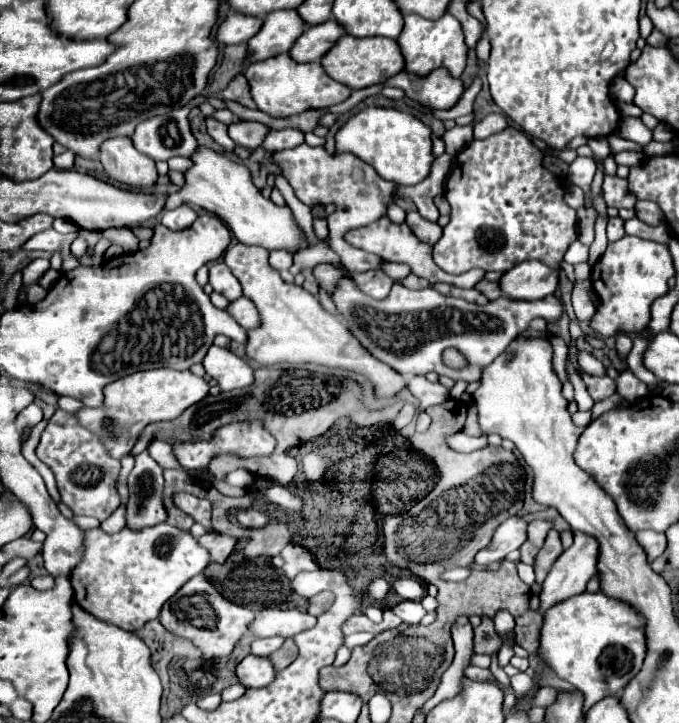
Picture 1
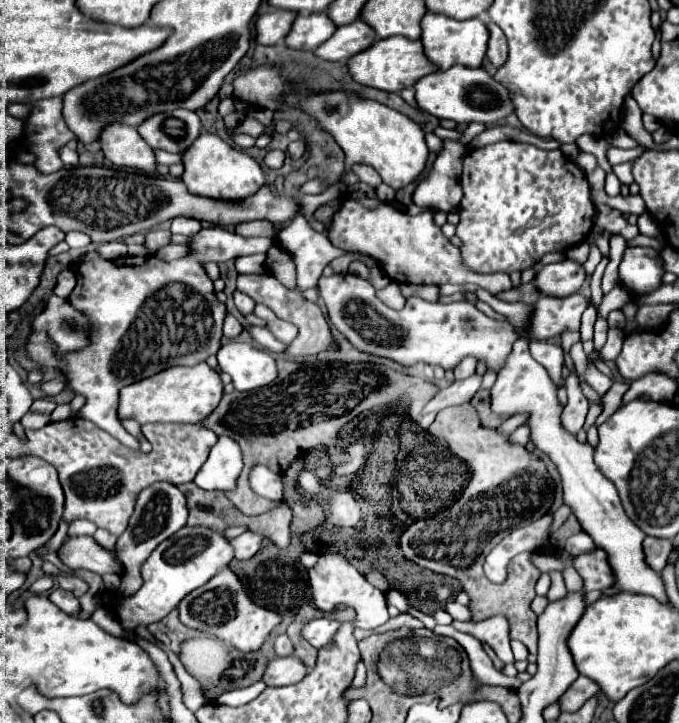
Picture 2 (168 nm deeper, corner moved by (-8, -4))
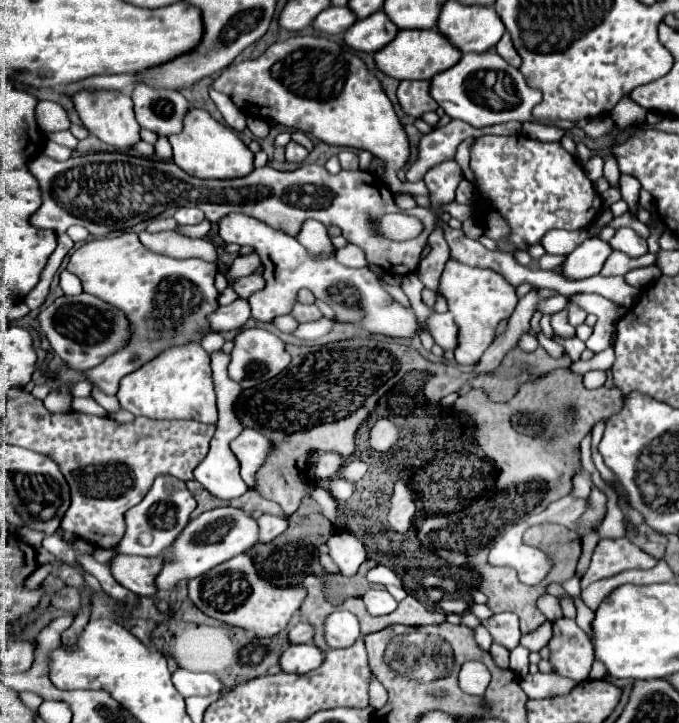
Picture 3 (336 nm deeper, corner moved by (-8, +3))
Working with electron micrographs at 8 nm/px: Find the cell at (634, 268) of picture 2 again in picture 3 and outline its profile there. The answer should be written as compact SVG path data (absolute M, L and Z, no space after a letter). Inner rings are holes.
M619 228L609 244L615 250L621 250L621 252L625 252L631 258L639 258L639 256L649 252L647 250L647 242L641 236L637 236L631 228Z

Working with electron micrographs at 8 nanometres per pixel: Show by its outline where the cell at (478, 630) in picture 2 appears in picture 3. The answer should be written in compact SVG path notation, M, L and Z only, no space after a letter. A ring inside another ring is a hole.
M501 612L493 614L491 618L483 620L481 626L485 626L493 638L493 642L505 646L507 650L513 650L519 644L519 618L513 612Z

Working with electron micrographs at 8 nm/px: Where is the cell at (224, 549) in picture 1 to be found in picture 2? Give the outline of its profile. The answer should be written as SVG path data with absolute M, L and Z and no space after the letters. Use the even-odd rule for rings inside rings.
M245 531L237 539L233 539L231 545L235 549L235 559L241 559L241 561L251 559L259 551L261 541L263 541L263 535L255 533L255 531Z

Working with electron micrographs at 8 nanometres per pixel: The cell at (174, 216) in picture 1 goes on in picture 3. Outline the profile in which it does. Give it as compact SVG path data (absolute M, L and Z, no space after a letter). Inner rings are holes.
M179 208L173 218L177 220L177 224L199 224L205 220L205 216L201 216L201 210L197 208Z

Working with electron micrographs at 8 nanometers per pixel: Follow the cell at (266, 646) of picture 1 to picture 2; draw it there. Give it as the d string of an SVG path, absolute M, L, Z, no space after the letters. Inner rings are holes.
M279 635L277 637L277 641L275 641L275 653L281 655L281 657L293 653L293 643L291 643L291 639L287 635Z

